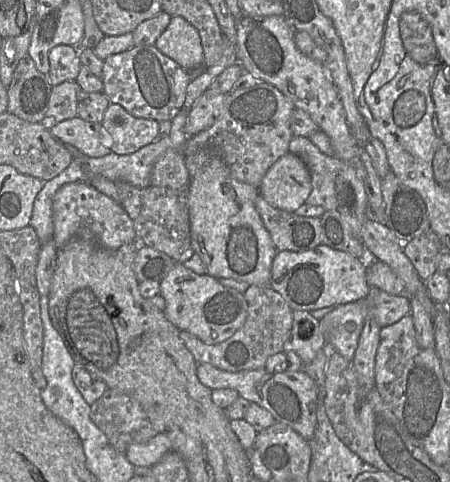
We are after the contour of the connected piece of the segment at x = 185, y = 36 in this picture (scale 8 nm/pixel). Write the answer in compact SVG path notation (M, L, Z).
M180 16L171 17L155 46L186 71L204 67L200 35L194 26Z

